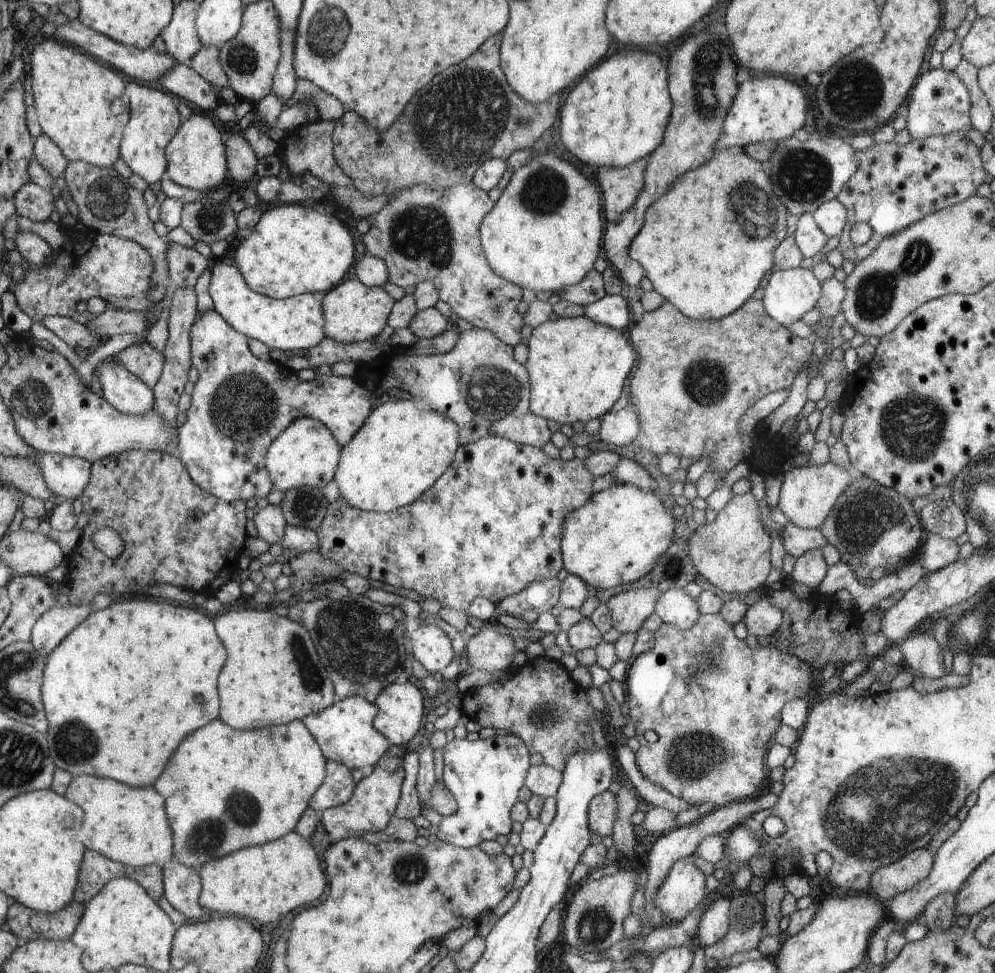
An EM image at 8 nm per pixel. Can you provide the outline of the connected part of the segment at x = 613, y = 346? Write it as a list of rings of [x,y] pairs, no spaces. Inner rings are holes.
[[[585,314],[582,317],[548,319],[533,328],[527,347],[529,354],[525,365],[531,371],[531,410],[558,424],[586,423],[606,414],[620,398],[620,394],[626,392],[626,378],[636,364],[637,352],[634,352],[635,348],[630,346],[622,332],[618,332],[616,327],[596,322]]]

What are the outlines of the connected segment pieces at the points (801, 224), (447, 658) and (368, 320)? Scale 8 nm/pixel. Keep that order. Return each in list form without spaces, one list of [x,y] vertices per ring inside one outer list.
[[[804,213],[798,217],[797,227],[792,236],[804,258],[810,259],[821,252],[829,239],[826,233],[816,224],[811,213]]]
[[[421,624],[412,632],[413,659],[418,660],[431,675],[440,672],[452,662],[452,644],[450,638],[438,628],[438,625]]]
[[[355,276],[344,279],[344,282],[325,292],[324,295],[326,336],[336,342],[348,344],[374,339],[374,336],[386,326],[386,318],[390,318],[390,310],[394,306],[392,296],[382,286],[366,286]]]

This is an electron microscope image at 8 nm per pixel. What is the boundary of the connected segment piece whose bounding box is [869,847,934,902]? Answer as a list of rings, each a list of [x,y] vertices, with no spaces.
[[[922,847],[888,866],[880,867],[871,876],[869,892],[882,902],[891,901],[930,874],[933,856],[928,847]]]

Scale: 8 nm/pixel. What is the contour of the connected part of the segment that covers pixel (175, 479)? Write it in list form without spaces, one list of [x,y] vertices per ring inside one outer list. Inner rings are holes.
[[[130,449],[120,454],[108,455],[108,458],[93,462],[91,466],[90,484],[87,485],[85,492],[80,496],[80,502],[83,504],[82,511],[89,514],[89,523],[83,528],[82,541],[76,547],[74,553],[68,557],[69,571],[67,578],[70,579],[68,584],[70,590],[68,604],[70,605],[88,605],[97,594],[108,594],[108,596],[113,598],[125,596],[130,592],[139,592],[140,589],[147,587],[150,583],[154,583],[157,588],[160,583],[174,585],[178,588],[195,592],[200,597],[205,596],[209,598],[210,596],[215,596],[220,588],[232,578],[232,574],[237,571],[236,558],[242,552],[242,548],[245,548],[247,542],[248,520],[246,520],[246,514],[244,514],[246,512],[246,501],[238,499],[226,502],[223,499],[216,498],[216,495],[210,494],[203,487],[196,484],[181,459],[174,457],[174,455],[166,454],[166,452]],[[105,527],[118,531],[124,540],[125,550],[115,559],[104,555],[92,542],[92,534]]]

